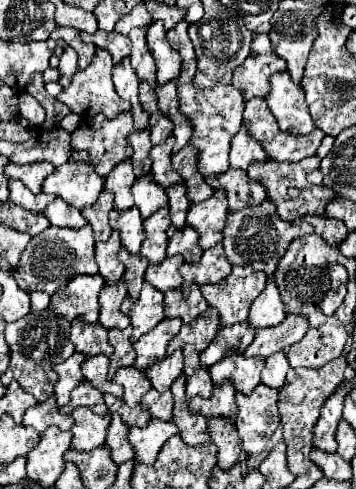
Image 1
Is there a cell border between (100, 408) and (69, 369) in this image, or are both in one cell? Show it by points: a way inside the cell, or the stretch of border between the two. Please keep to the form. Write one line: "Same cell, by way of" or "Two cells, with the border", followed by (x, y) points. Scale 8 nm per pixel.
Two cells, with the border (59, 407), (65, 406), (70, 401), (72, 390), (76, 386), (78, 386), (78, 384), (81, 384), (82, 380), (84, 379)

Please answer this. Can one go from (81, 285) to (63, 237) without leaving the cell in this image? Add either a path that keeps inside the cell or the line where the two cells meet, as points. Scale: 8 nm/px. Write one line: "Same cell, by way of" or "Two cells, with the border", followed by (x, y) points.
Two cells, with the border (52, 295), (57, 293), (58, 288), (61, 288), (64, 284), (69, 284), (70, 280), (74, 279), (74, 276), (99, 273)

